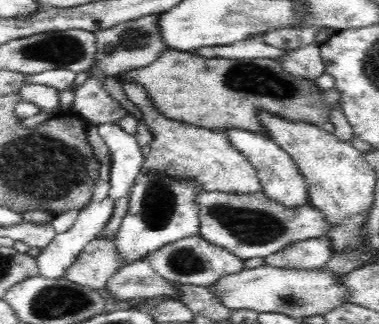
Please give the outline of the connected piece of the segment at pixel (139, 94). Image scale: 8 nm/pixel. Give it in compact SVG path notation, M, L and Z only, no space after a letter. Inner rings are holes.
M123 82L127 98L142 112L148 130L153 134L150 152L145 158L144 171L156 171L176 179L194 179L204 192L255 193L262 191L257 170L238 152L224 132L172 120L153 107L146 88L138 82Z

